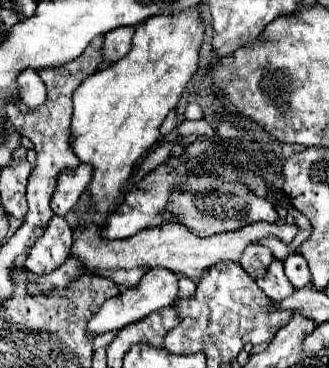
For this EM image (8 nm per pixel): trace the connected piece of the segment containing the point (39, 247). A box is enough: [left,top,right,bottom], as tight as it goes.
[25,216,71,274]

